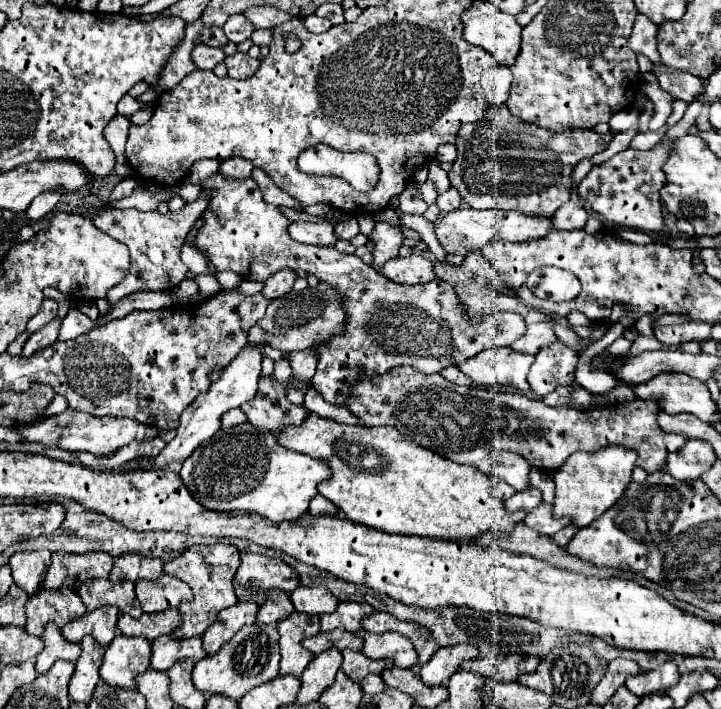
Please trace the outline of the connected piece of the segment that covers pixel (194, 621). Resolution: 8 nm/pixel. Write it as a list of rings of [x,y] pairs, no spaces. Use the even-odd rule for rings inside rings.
[[[217,543],[217,545],[199,545],[199,547],[195,545],[165,565],[165,571],[169,575],[183,579],[193,591],[191,601],[179,603],[179,613],[183,617],[183,623],[175,629],[177,639],[189,639],[189,637],[203,635],[205,629],[215,623],[219,611],[231,607],[237,601],[233,593],[233,575],[239,563],[241,563],[239,551],[233,545]]]

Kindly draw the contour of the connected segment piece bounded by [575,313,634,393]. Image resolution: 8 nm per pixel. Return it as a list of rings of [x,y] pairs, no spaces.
[[[633,313],[627,314],[629,316],[622,317],[600,340],[596,341],[579,355],[579,365],[577,365],[577,373],[575,373],[577,375],[577,385],[589,389],[591,393],[605,393],[605,391],[609,391],[609,389],[613,389],[615,385],[621,383],[613,375],[607,375],[605,371],[599,371],[599,369],[593,369],[593,367],[590,367],[590,364],[595,356],[603,354],[606,347],[622,337],[623,331],[626,328],[634,325]]]

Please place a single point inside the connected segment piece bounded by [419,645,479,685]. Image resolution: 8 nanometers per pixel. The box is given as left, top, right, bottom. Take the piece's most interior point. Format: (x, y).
(446, 661)

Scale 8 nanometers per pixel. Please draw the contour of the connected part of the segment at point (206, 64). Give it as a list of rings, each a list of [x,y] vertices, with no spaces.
[[[197,45],[191,51],[191,59],[195,63],[197,69],[213,69],[217,63],[221,63],[225,59],[225,53],[217,47],[209,47],[209,45]]]

